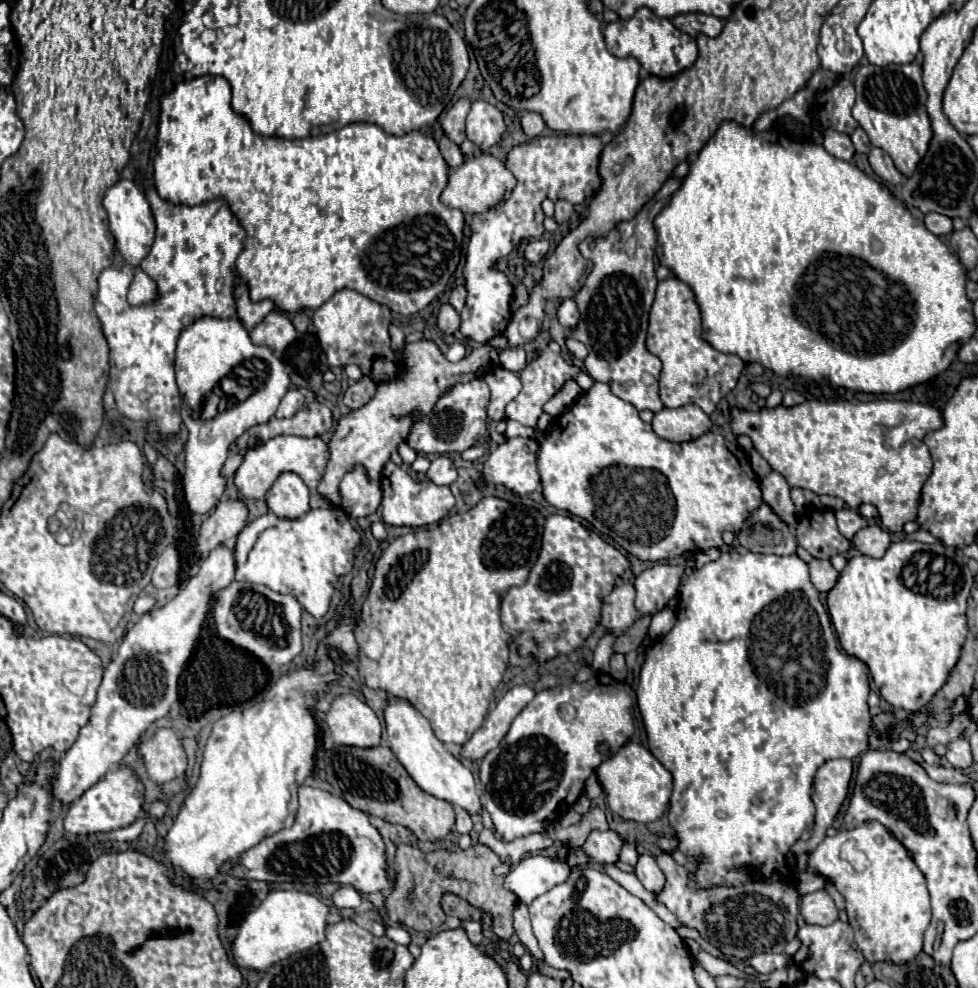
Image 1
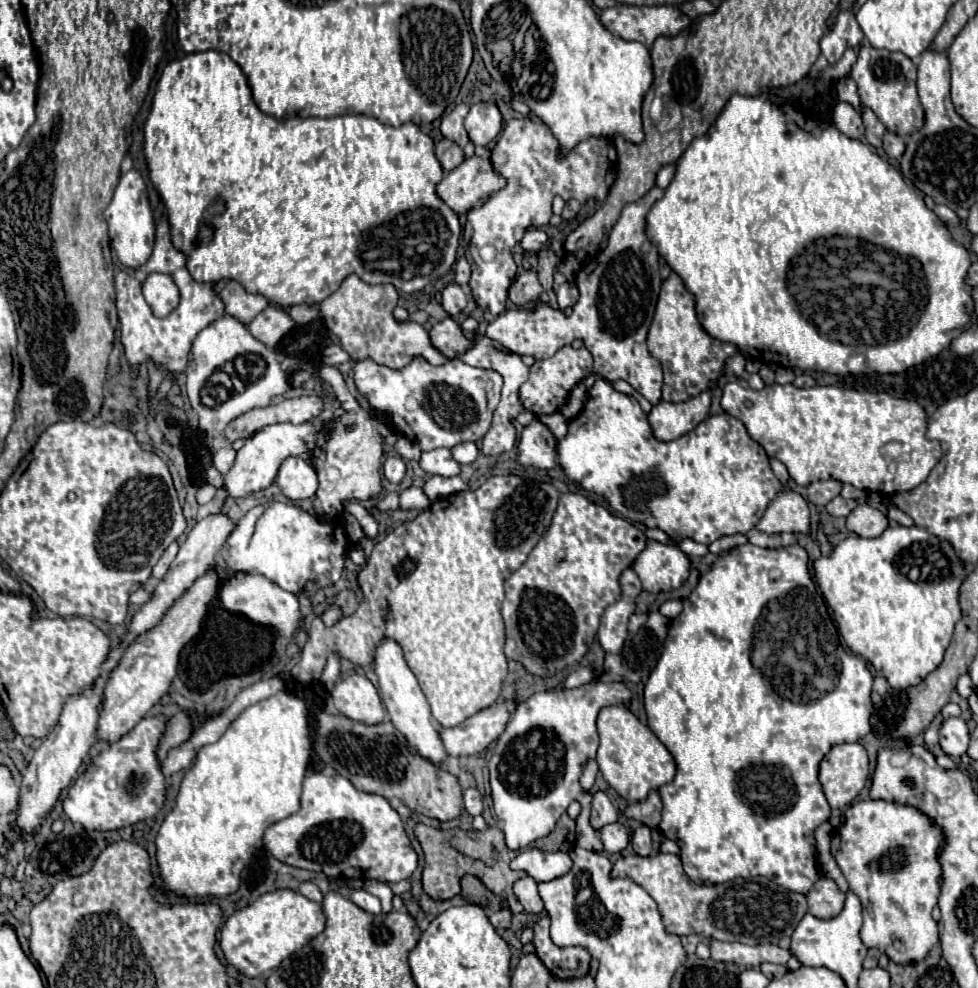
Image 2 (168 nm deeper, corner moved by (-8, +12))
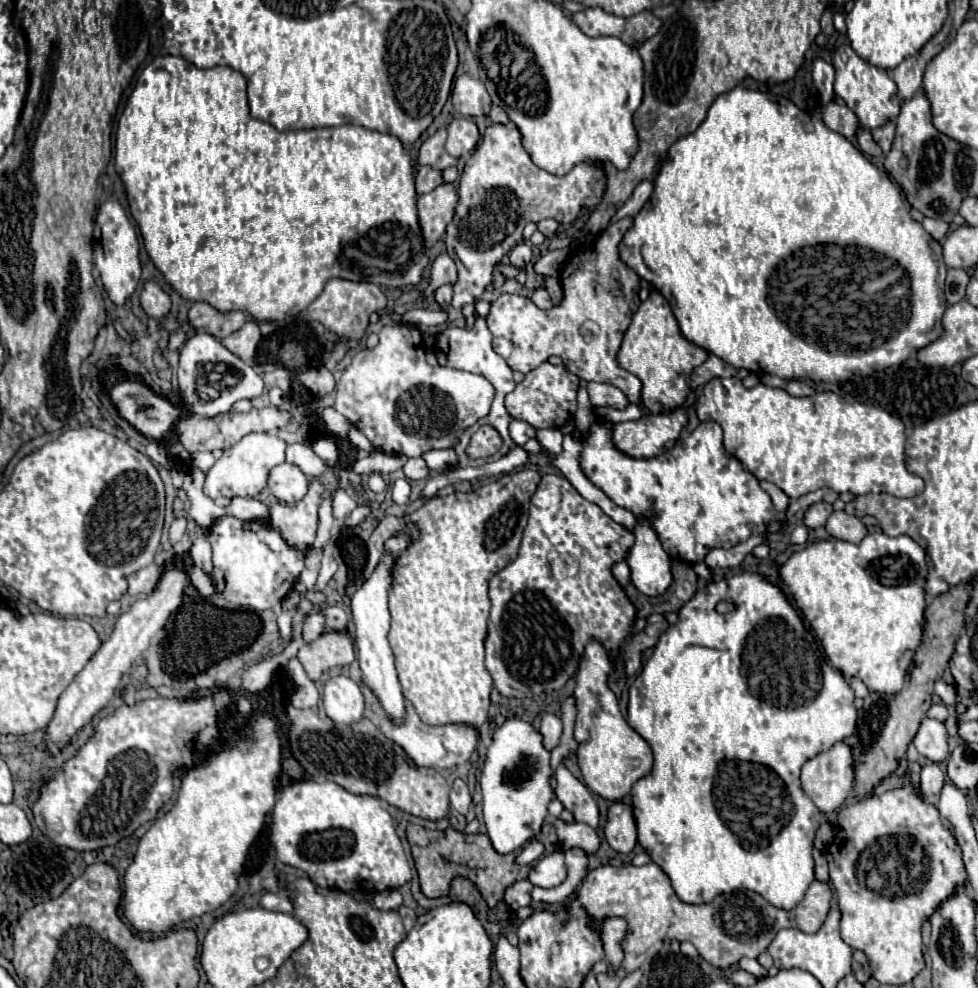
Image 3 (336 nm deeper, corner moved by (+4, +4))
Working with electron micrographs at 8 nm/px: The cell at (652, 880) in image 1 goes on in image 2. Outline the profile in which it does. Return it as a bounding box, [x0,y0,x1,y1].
[632,826,652,856]

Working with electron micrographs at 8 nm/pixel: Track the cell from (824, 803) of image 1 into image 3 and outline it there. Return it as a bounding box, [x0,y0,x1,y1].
[800,742,854,814]

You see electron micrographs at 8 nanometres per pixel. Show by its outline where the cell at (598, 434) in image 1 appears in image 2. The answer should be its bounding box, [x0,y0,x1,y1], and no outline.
[556,378,780,544]

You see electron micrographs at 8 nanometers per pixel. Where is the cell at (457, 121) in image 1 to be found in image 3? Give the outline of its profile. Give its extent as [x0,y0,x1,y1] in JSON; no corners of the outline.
[418,128,456,170]

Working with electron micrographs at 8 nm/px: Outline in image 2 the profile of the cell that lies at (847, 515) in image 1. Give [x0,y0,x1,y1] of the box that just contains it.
[826,496,856,516]

